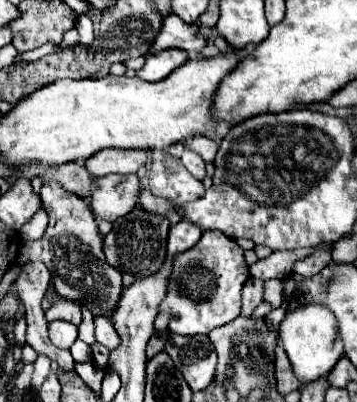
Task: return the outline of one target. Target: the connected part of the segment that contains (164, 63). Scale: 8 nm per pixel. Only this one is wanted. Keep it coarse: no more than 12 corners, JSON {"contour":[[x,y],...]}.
{"contour":[[181,49],[147,57],[137,71],[143,81],[161,81],[187,61]]}

